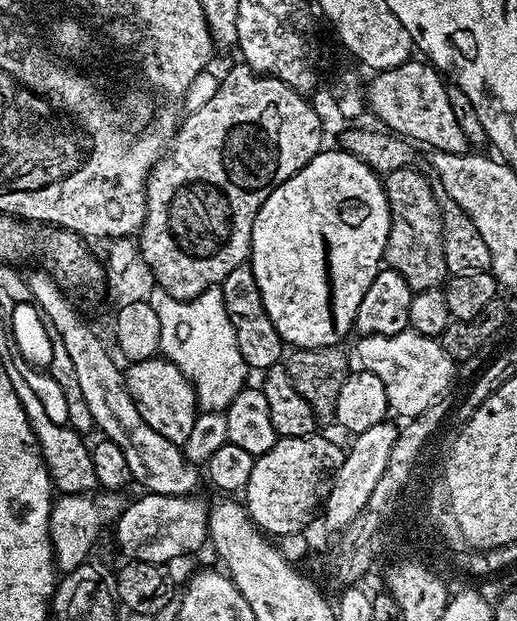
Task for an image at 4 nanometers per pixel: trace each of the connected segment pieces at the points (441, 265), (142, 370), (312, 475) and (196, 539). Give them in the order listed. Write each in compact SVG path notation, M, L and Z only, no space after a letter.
M415 168L396 169L382 180L390 210L390 230L384 247L384 260L387 267L406 278L413 293L440 288L450 276L446 254L442 254L442 214L438 192L433 181L429 177L428 181Z
M159 355L156 356L149 360L136 360L129 368L125 367L122 372L124 387L138 406L138 414L146 426L150 426L150 430L158 430L162 438L170 438L170 442L183 446L198 415L196 391L176 366Z
M315 432L302 438L279 437L268 452L253 461L244 505L256 527L267 535L281 538L304 532L315 512L317 515L330 487L326 467L335 469L346 455L343 447L320 435Z
M144 494L132 504L132 520L120 520L116 524L116 544L124 558L138 562L150 562L161 566L171 565L171 560L196 552L208 539L209 505L190 496L154 496Z

